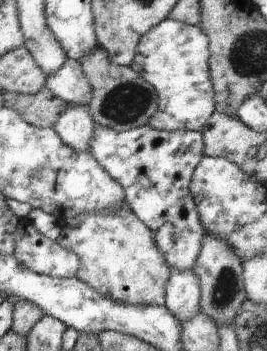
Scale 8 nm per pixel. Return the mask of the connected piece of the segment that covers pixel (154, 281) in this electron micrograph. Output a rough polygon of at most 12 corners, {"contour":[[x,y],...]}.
{"contour":[[127,203],[69,215],[56,242],[75,277],[165,306],[170,267]]}

